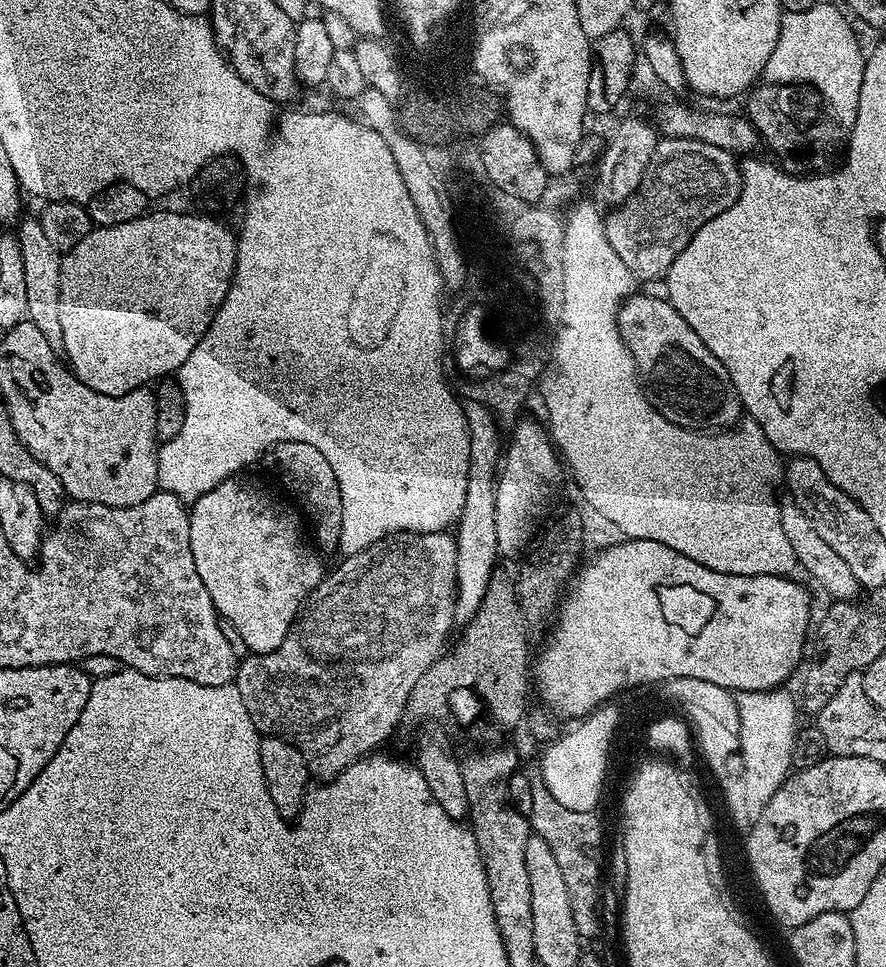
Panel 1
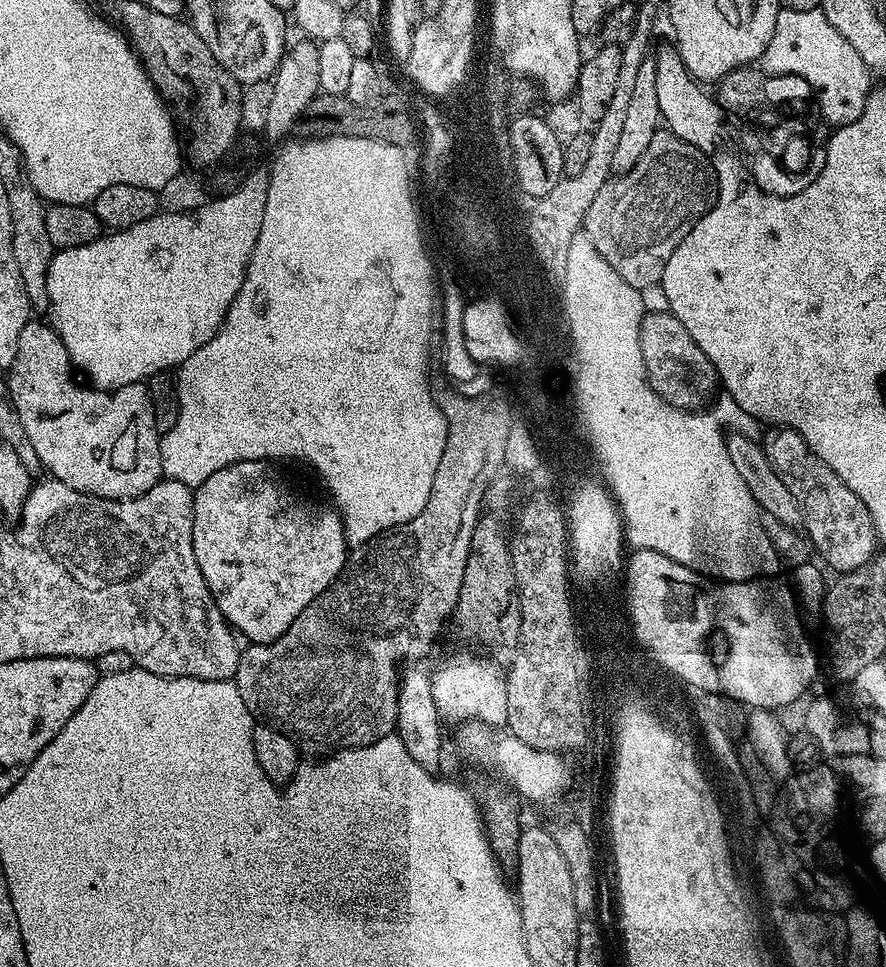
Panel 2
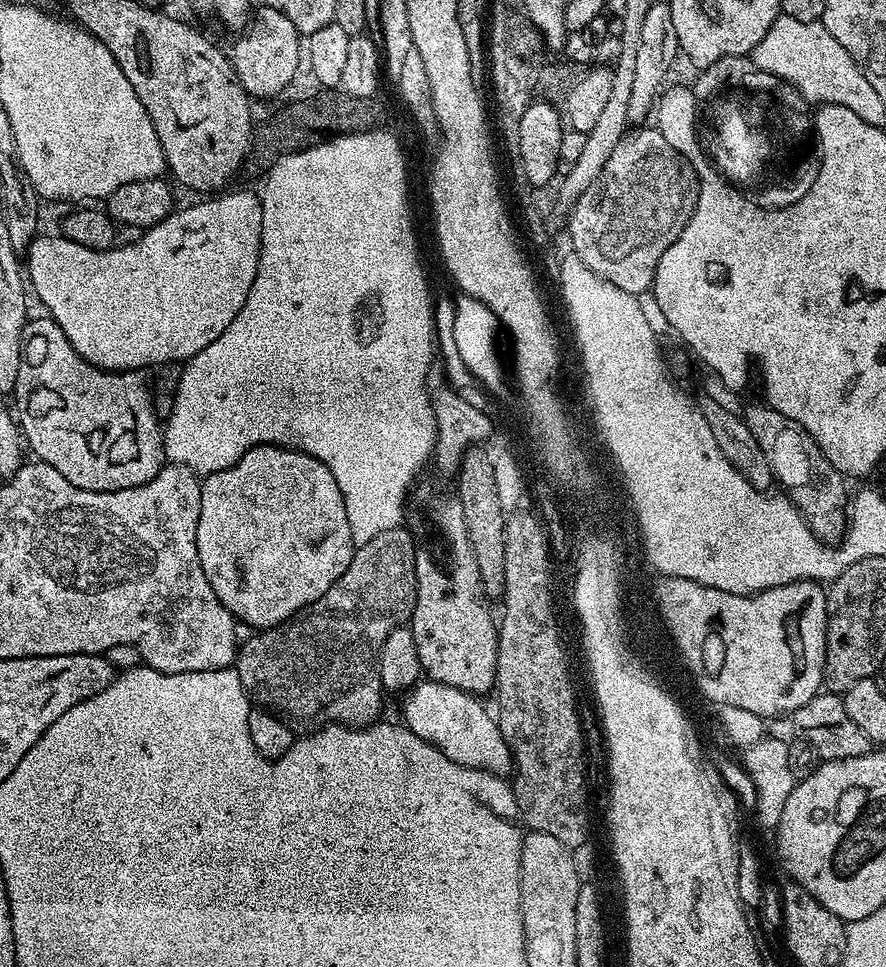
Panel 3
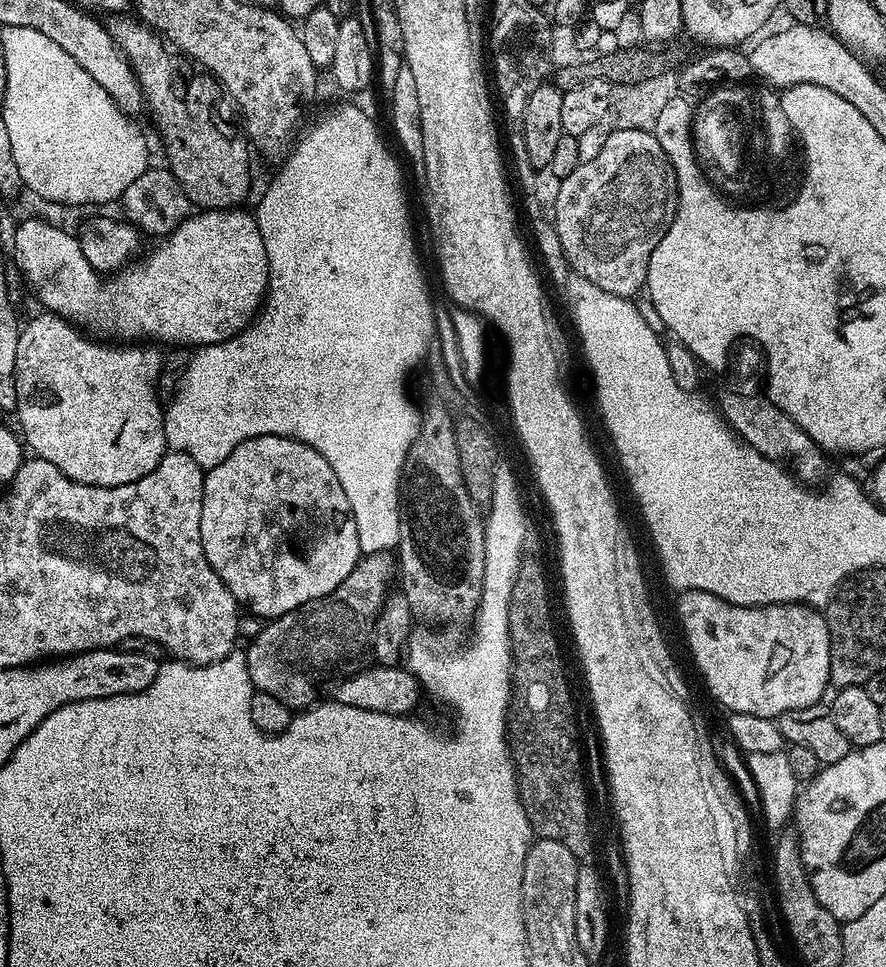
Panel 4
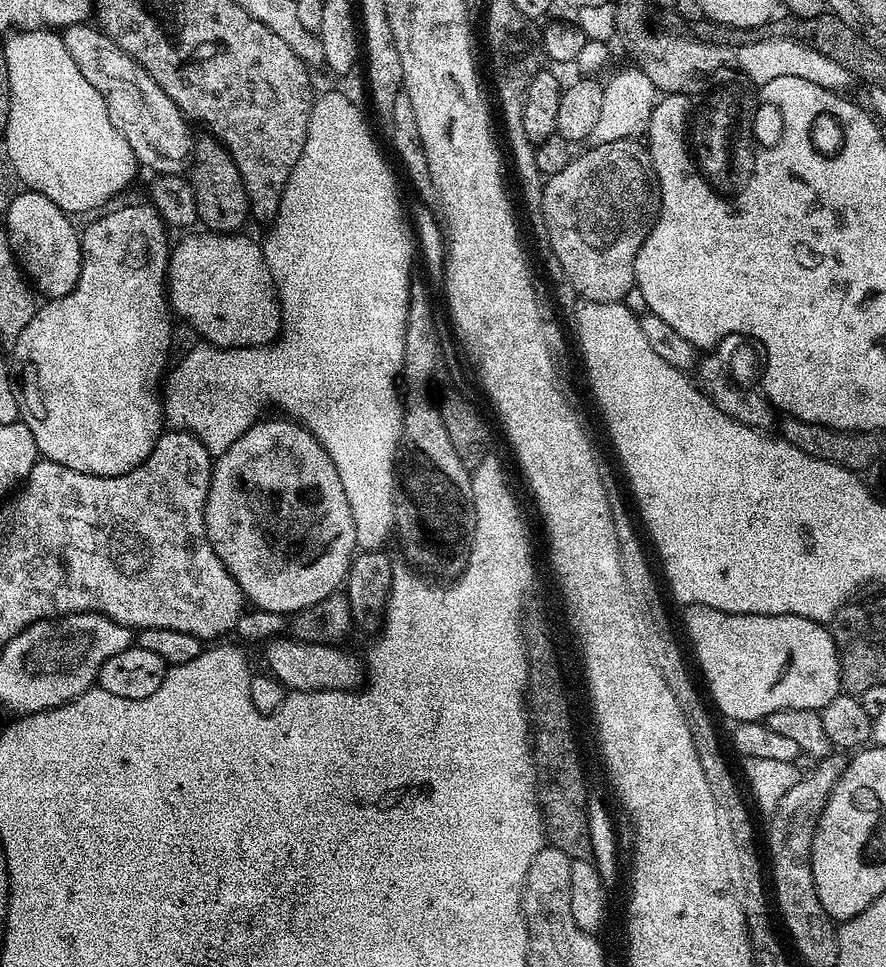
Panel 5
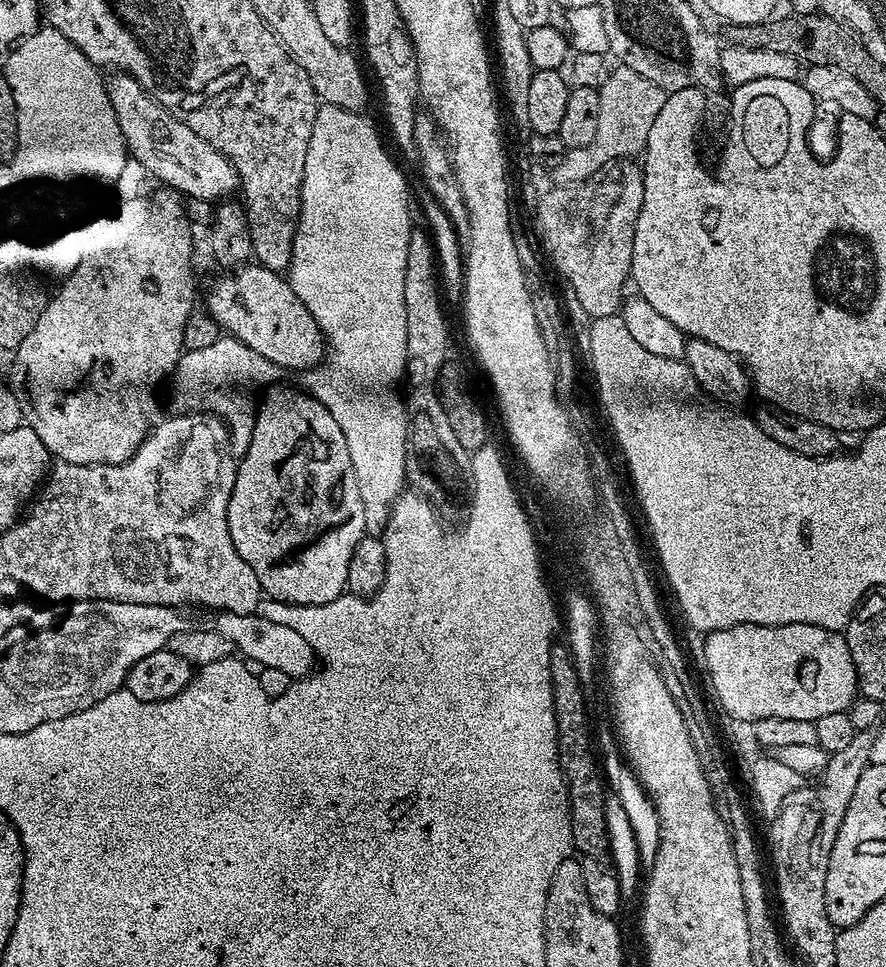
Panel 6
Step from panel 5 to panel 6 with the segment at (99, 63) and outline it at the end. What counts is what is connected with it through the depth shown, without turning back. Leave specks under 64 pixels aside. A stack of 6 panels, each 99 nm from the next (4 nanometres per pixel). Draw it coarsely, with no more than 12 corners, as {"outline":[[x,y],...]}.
{"outline":[[133,76],[108,98],[131,159],[171,191],[216,202],[236,168]]}

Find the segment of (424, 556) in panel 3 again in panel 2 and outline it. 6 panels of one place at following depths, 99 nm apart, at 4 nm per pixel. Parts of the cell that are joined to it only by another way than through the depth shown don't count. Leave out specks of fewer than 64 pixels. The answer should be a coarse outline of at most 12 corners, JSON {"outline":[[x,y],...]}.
{"outline":[[456,652],[431,669],[445,717],[495,721],[506,710],[505,669]]}

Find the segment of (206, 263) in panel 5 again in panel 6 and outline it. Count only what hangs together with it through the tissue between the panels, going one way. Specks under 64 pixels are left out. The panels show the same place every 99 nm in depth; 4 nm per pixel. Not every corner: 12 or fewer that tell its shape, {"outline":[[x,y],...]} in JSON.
{"outline":[[255,262],[218,281],[220,332],[282,370],[322,360],[287,279]]}

